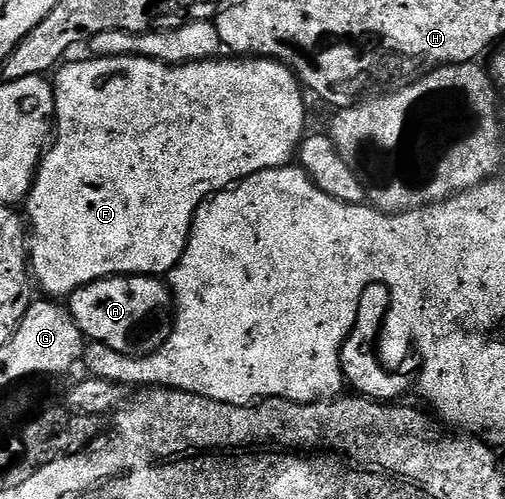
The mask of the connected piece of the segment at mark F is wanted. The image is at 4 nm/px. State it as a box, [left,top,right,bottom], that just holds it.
[27,55,307,297]

